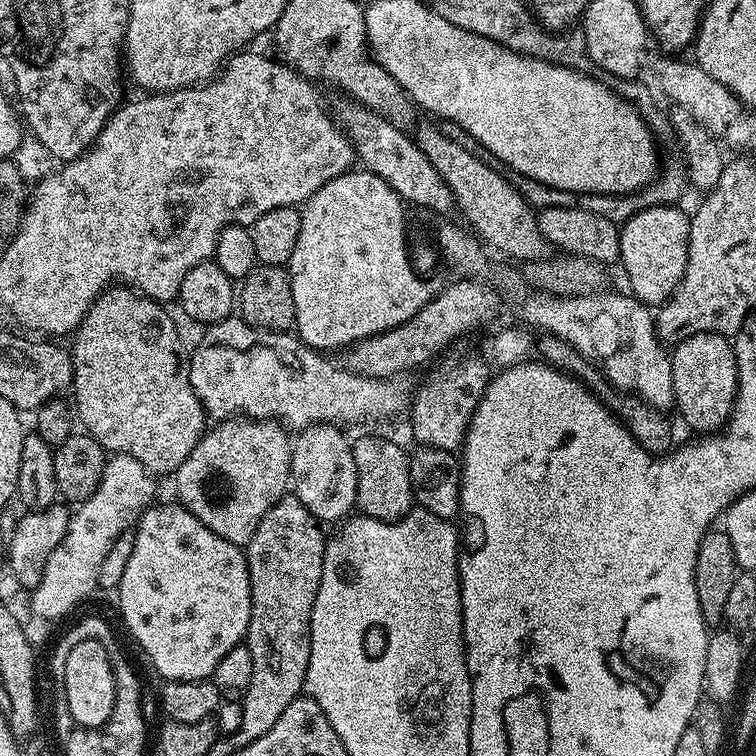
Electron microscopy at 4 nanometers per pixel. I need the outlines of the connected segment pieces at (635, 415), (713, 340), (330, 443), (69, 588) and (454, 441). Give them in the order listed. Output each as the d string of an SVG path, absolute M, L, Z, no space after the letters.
M551 334L541 335L538 340L538 356L543 363L550 365L551 368L557 368L559 372L565 372L568 376L573 376L576 380L581 380L584 385L591 388L593 392L599 394L600 401L612 411L618 419L630 430L630 434L638 443L653 454L663 454L673 447L672 444L672 424L667 420L665 413L659 408L650 406L640 396L625 394L619 390L609 390L610 385L607 376L574 346L570 346L564 340Z
M703 332L702 334L694 334L687 336L685 340L675 345L670 352L672 358L672 373L674 374L674 398L676 399L675 411L680 411L680 416L696 431L696 434L712 434L724 427L728 422L728 416L732 412L732 407L736 401L736 379L738 378L738 370L736 369L736 350L733 341L726 336L719 336L716 332Z
M311 424L309 428L299 429L292 445L292 475L290 477L291 491L300 499L302 506L310 510L315 520L340 520L348 516L356 508L358 494L358 470L354 466L352 440L344 437L335 424Z
M116 454L105 463L98 490L71 513L67 534L58 542L54 554L50 554L46 570L42 570L42 582L31 589L32 612L44 619L41 621L60 620L70 615L92 591L97 591L98 569L110 546L139 521L146 509L153 507L156 484L152 480L155 480L153 473L129 456Z
M464 360L461 364L430 377L414 392L410 400L410 413L412 412L412 436L417 440L417 445L441 448L450 453L455 453L463 445L468 423L472 420L490 379L489 365L481 360Z

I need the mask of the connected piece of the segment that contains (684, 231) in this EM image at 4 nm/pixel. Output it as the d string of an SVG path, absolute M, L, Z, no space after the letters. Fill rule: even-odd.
M654 206L634 214L620 228L620 258L619 263L624 264L624 272L628 275L628 284L631 295L649 306L665 304L680 284L682 274L688 265L688 222L689 213L683 212L680 206Z

